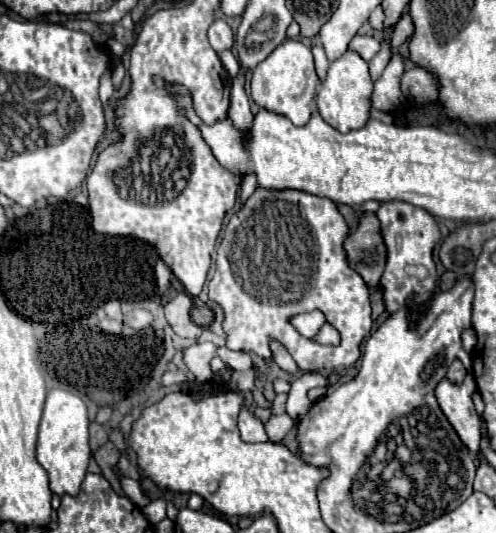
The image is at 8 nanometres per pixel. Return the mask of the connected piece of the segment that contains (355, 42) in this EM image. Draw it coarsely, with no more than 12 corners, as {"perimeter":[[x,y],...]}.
{"perimeter":[[355,35],[349,49],[365,61],[377,55],[379,41],[371,35]]}

